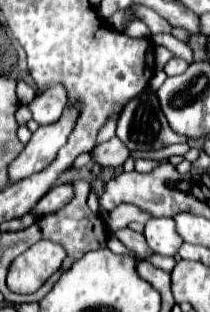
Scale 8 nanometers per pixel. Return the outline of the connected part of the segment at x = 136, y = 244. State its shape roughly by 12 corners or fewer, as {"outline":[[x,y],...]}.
{"outline":[[132,229],[114,233],[130,251],[144,259],[148,251],[144,235]]}

